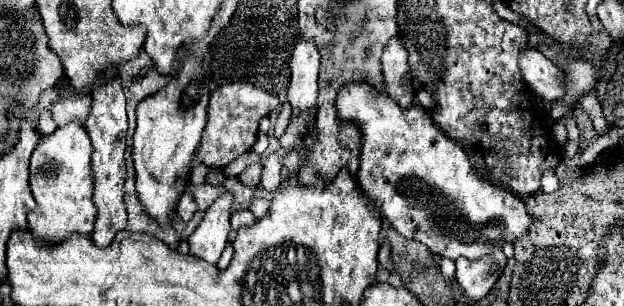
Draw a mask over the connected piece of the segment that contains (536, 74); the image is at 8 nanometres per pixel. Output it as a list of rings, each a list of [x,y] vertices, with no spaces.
[[[533,48],[525,50],[519,60],[519,66],[521,66],[525,82],[539,98],[553,102],[563,96],[565,92],[563,72],[539,50],[533,50]]]

